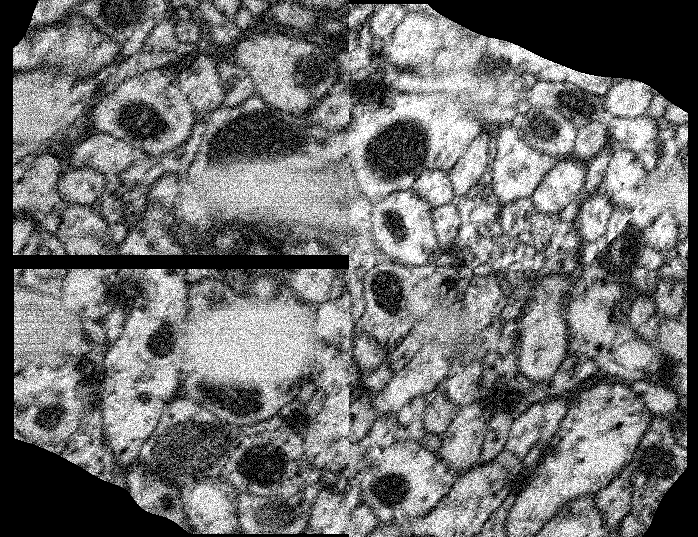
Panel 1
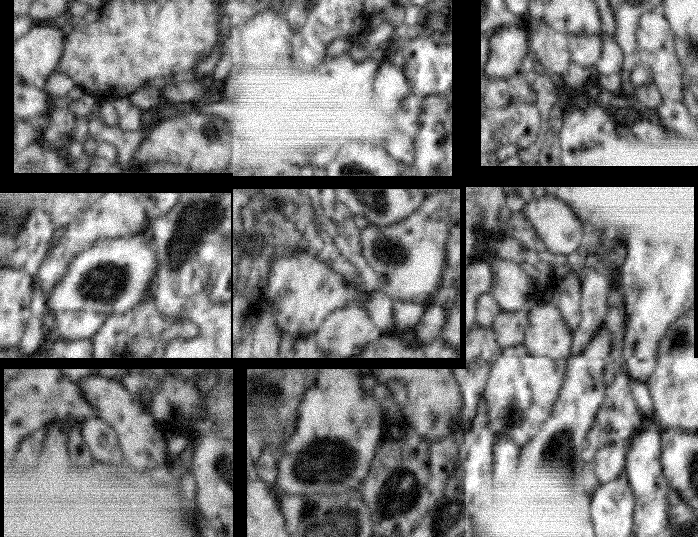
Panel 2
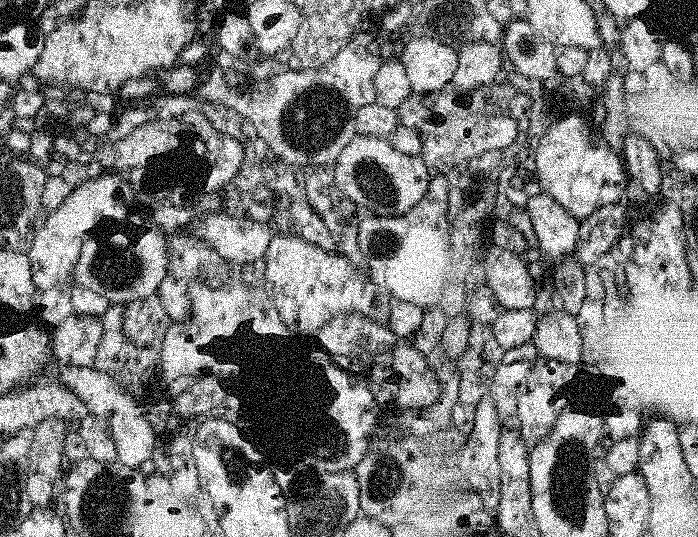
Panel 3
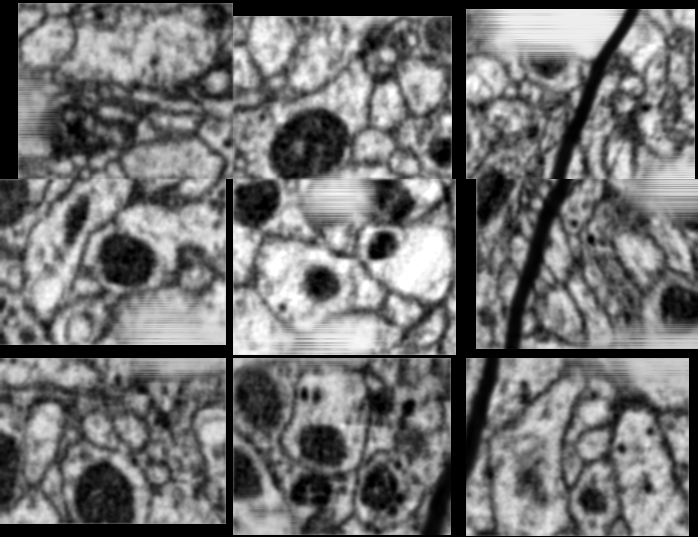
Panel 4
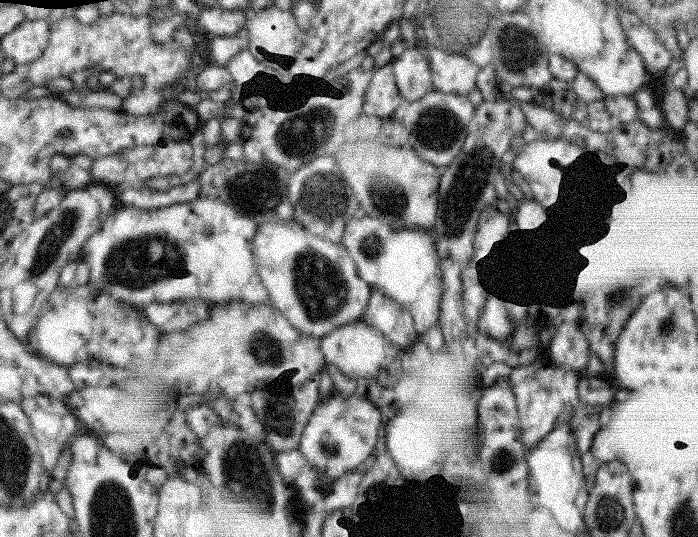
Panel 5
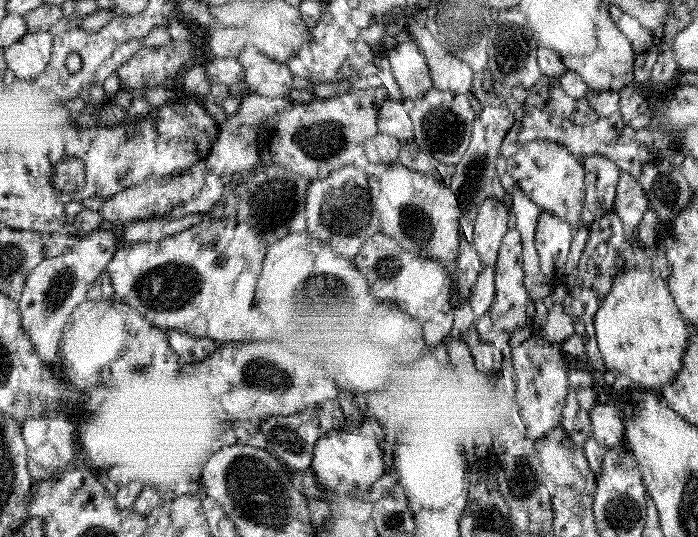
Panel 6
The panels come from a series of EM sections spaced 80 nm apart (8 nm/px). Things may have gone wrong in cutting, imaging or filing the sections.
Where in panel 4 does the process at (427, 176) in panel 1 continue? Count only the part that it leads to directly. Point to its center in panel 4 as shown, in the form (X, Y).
(373, 145)

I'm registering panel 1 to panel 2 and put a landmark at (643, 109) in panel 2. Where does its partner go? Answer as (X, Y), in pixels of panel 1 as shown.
(654, 310)

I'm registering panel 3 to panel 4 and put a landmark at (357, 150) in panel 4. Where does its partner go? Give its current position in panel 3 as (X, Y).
(358, 126)

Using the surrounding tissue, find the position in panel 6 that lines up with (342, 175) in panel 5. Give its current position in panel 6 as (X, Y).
(369, 193)

